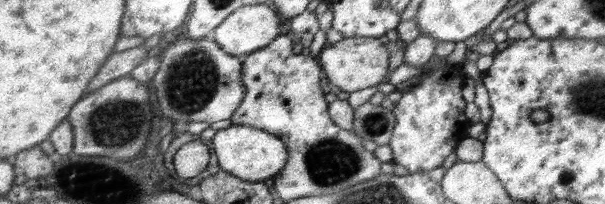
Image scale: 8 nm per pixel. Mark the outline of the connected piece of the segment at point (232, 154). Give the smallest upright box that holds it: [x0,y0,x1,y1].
[209,125,289,182]

